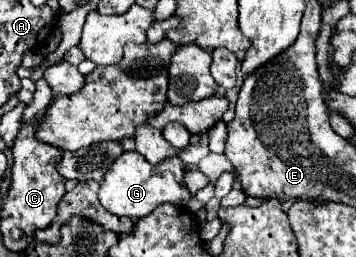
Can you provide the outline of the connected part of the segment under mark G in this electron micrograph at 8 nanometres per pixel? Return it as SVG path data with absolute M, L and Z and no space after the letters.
M125 151L113 161L107 175L103 177L103 183L99 189L99 201L109 213L131 217L131 219L147 217L161 203L185 205L191 199L191 193L183 183L183 173L185 169L179 157L171 157L159 165L151 165L137 151Z

